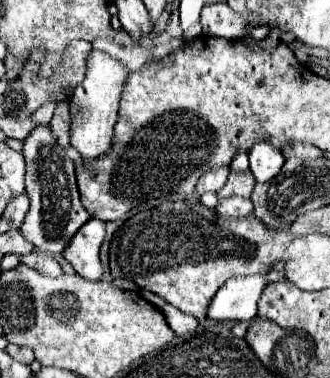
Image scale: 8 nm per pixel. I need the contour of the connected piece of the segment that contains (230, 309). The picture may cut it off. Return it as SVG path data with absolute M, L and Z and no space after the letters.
M266 274L230 278L212 298L208 306L208 318L250 322L256 318L256 306L266 286Z

